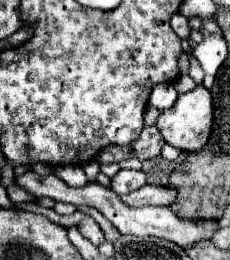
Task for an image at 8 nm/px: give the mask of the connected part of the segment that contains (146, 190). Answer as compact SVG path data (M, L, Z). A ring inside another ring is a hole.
M143 185L141 189L121 195L127 205L173 205L177 199L177 189L173 187L155 187Z

